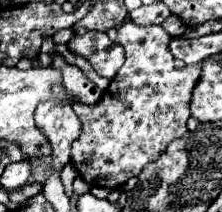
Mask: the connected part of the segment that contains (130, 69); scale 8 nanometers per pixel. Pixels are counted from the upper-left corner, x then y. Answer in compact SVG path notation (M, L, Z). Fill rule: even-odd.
M131 20L123 22L123 26L117 28L117 44L125 48L125 64L121 70L115 74L111 80L111 92L109 86L103 92L103 98L97 102L97 106L85 106L85 104L73 104L75 114L83 122L83 132L81 138L73 144L71 150L71 164L79 172L79 176L89 182L91 186L101 186L101 188L119 188L123 186L129 178L137 176L149 162L159 158L159 154L167 148L167 144L183 132L187 132L187 120L191 116L189 110L189 100L191 100L191 90L195 88L195 82L199 80L199 72L203 68L203 62L193 64L193 66L183 66L175 68L173 66L173 56L167 50L171 36L161 28L161 26L137 26Z

